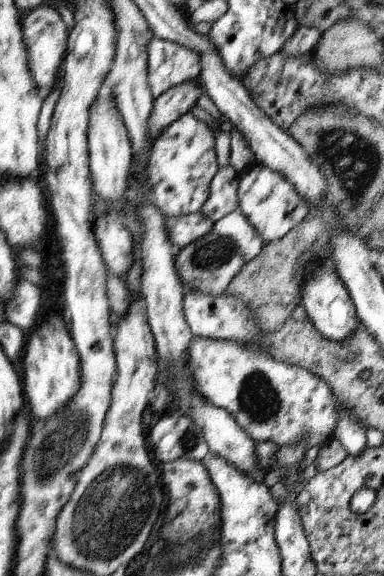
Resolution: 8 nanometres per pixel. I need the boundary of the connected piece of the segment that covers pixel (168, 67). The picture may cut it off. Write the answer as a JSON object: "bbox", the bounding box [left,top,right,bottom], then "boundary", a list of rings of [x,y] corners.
{"bbox":[147,36,201,99],"boundary":[[[153,36],[147,44],[147,61],[154,99],[187,81],[198,80],[200,84],[201,56],[195,50]]]}

